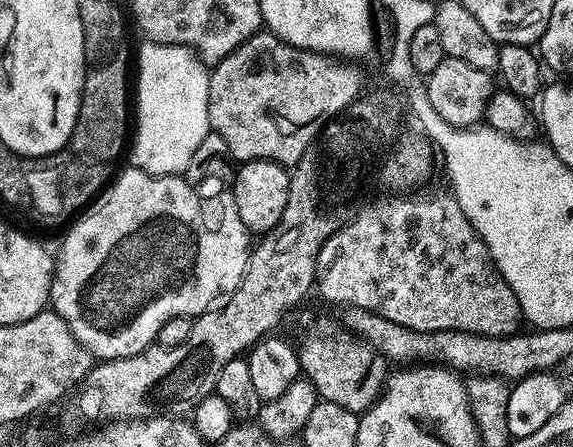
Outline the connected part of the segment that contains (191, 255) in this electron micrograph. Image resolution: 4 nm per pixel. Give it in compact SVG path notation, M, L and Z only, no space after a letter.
M136 168L128 169L123 171L118 178L116 175L105 189L85 207L80 217L68 227L70 230L66 232L65 239L61 242L61 251L56 251L55 254L53 283L49 293L51 308L71 328L73 335L81 341L83 346L89 349L89 353L97 360L135 356L156 343L159 328L163 328L163 324L167 324L167 320L171 320L175 316L187 316L196 319L214 304L220 303L222 299L232 294L243 280L251 253L251 241L249 242L251 231L245 227L243 220L239 218L239 208L235 208L232 193L217 194L214 198L209 198L204 202L197 195L198 191L190 182L186 182L184 177L172 174L148 174Z

